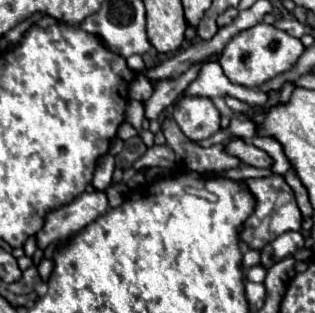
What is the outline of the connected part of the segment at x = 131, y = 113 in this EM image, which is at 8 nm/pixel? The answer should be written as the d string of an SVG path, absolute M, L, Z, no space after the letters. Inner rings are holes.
M130 100L130 102L128 102L128 108L126 108L126 120L128 120L136 130L142 128L144 115L144 103L138 102L138 100Z

